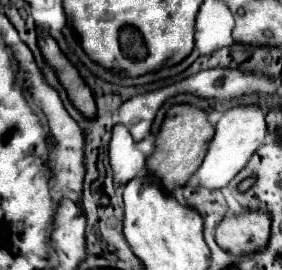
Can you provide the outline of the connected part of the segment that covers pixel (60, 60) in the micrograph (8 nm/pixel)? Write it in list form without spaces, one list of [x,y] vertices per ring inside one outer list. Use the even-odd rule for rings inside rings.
[[[38,28],[38,46],[44,54],[44,58],[48,60],[48,64],[56,70],[62,86],[66,88],[72,104],[86,116],[86,118],[94,118],[96,116],[96,104],[92,98],[92,92],[88,88],[88,84],[84,82],[84,78],[80,76],[80,72],[76,70],[74,64],[70,64],[70,60],[64,56],[64,52],[60,50],[58,42],[46,32]]]

